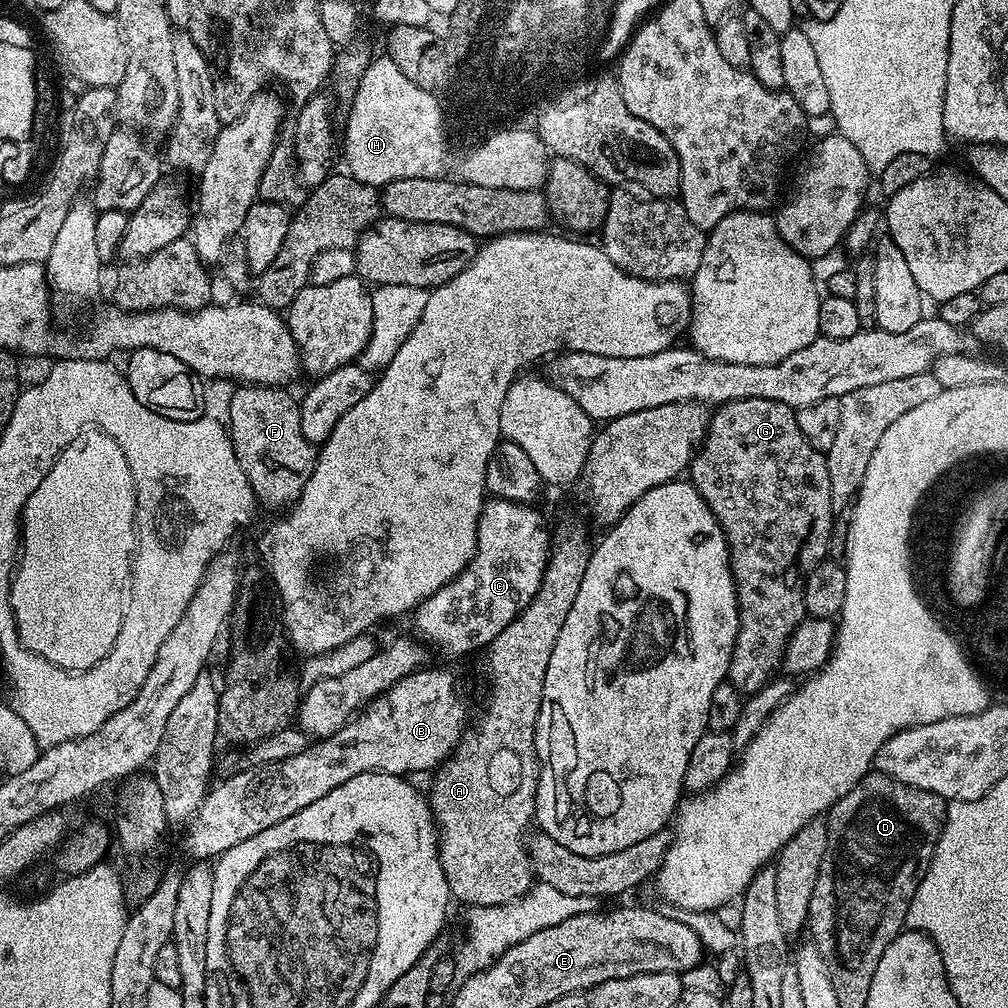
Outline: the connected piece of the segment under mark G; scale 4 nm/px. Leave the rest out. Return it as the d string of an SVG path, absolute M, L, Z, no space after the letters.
M742 398L741 400L731 400L719 405L711 413L708 422L708 433L704 436L704 443L697 447L696 454L692 457L691 472L690 483L696 487L698 494L702 494L706 506L710 506L710 510L723 524L724 534L728 537L732 576L736 580L736 597L740 603L740 633L736 639L734 654L731 655L727 679L729 683L732 683L737 689L749 696L763 688L775 675L774 670L776 668L778 670L781 667L788 640L792 637L793 630L805 620L806 613L804 610L804 576L798 570L797 560L793 556L784 556L784 552L788 552L788 544L768 544L768 540L764 540L764 528L760 528L760 524L756 524L756 516L752 516L752 520L748 520L748 524L744 524L744 508L740 508L740 504L744 504L744 496L748 496L748 500L752 500L752 492L744 492L744 484L776 484L776 488L804 488L804 492L830 492L828 458L825 453L814 450L810 446L810 442L806 442L802 430L798 430L798 418L795 411L790 406L786 406L782 402L774 402L770 398Z

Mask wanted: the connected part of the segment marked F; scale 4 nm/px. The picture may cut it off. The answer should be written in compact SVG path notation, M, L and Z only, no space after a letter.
M244 384L237 388L240 389L228 404L226 419L234 454L261 505L291 506L302 494L306 482L310 482L317 454L317 449L302 434L297 397L292 397L284 386L269 388L267 384Z

